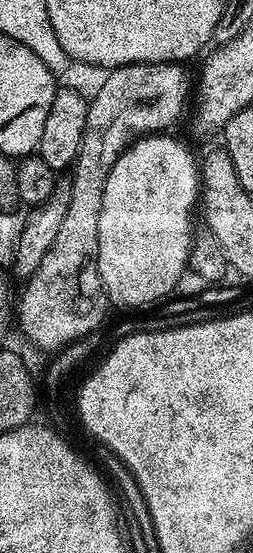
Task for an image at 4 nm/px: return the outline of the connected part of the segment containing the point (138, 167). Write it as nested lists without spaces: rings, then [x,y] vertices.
[[[155,133],[145,136],[137,143],[131,143],[126,152],[112,165],[108,173],[108,181],[104,185],[104,197],[100,209],[100,229],[98,230],[98,272],[102,278],[102,290],[105,291],[107,300],[111,304],[119,303],[122,307],[142,307],[145,303],[154,303],[162,299],[178,283],[182,270],[187,270],[190,261],[192,234],[190,235],[190,214],[200,199],[200,167],[196,162],[196,155],[189,151],[182,143],[177,143],[170,133]]]

